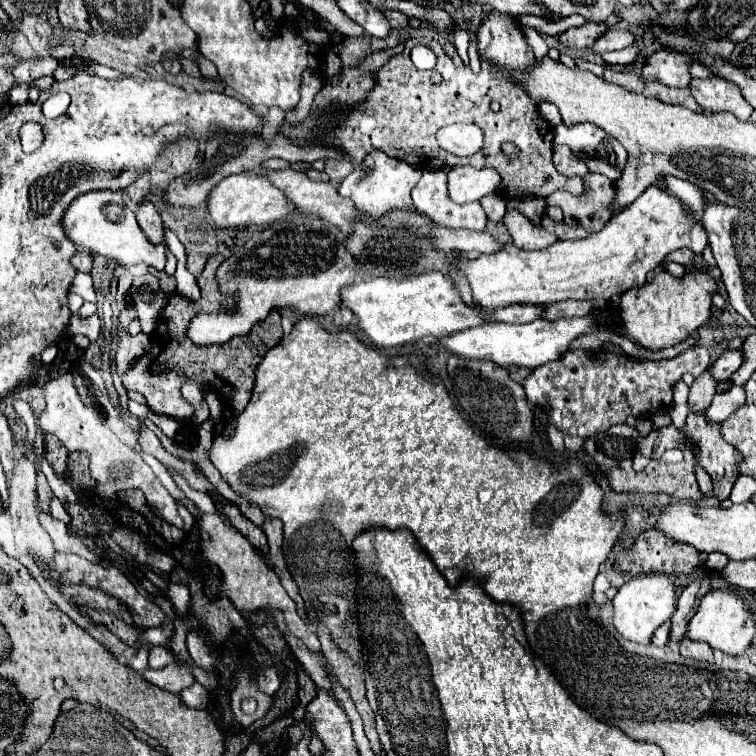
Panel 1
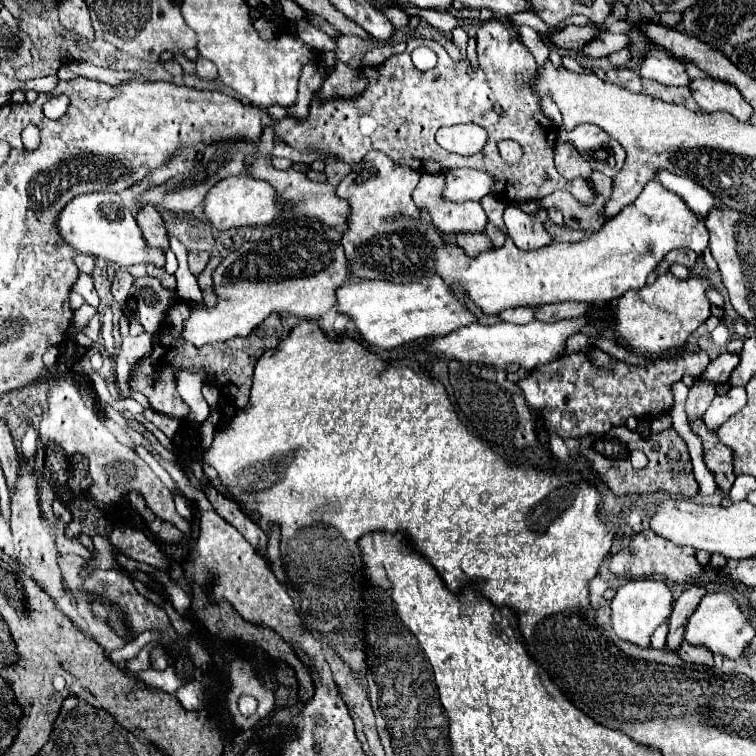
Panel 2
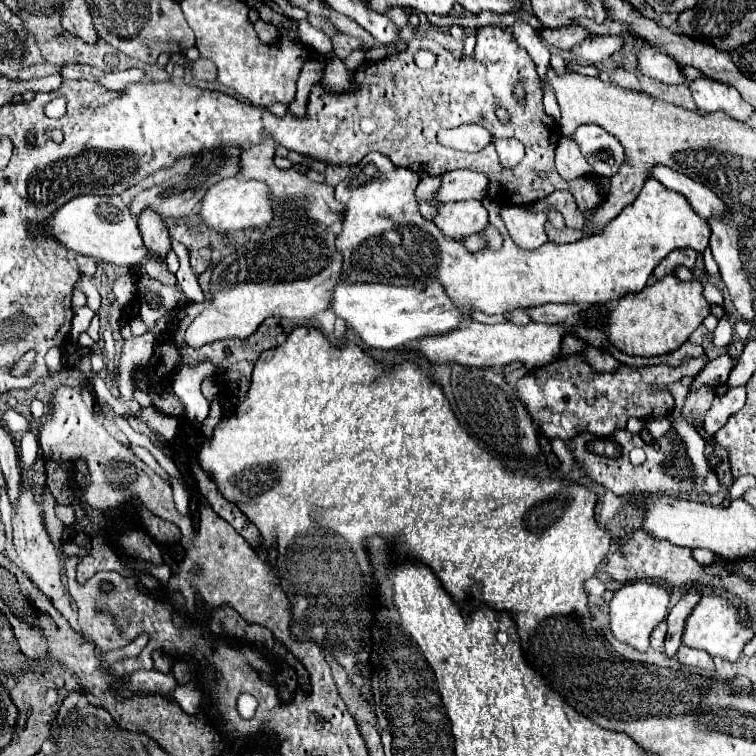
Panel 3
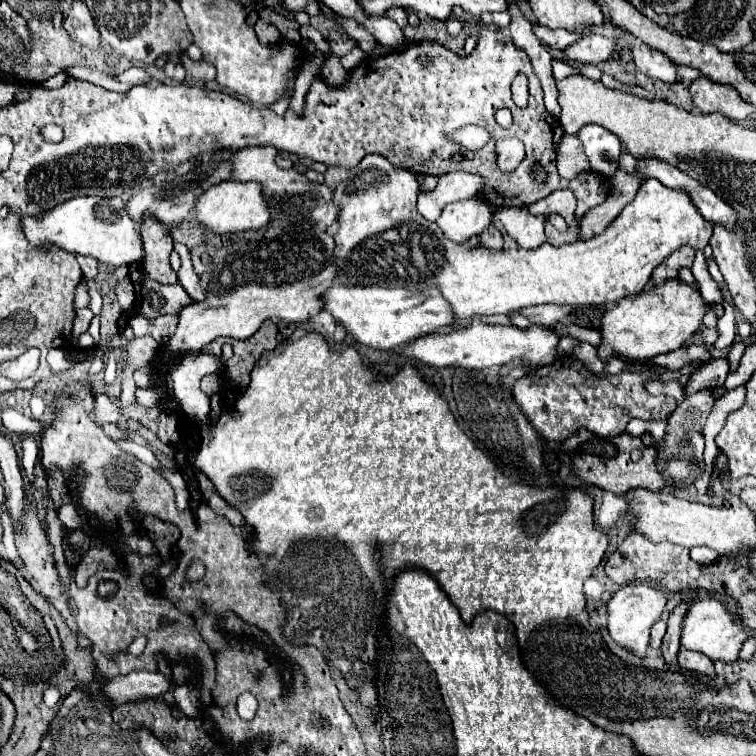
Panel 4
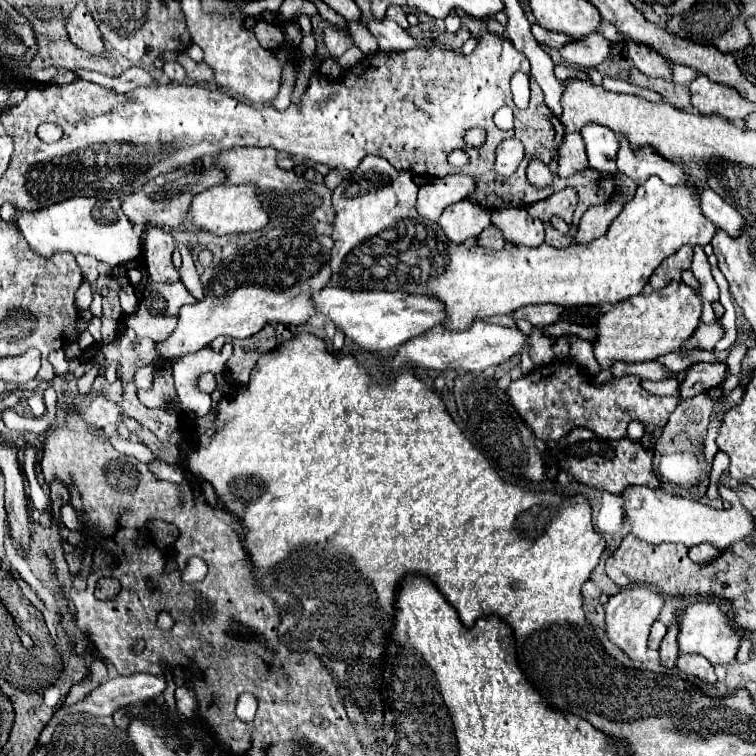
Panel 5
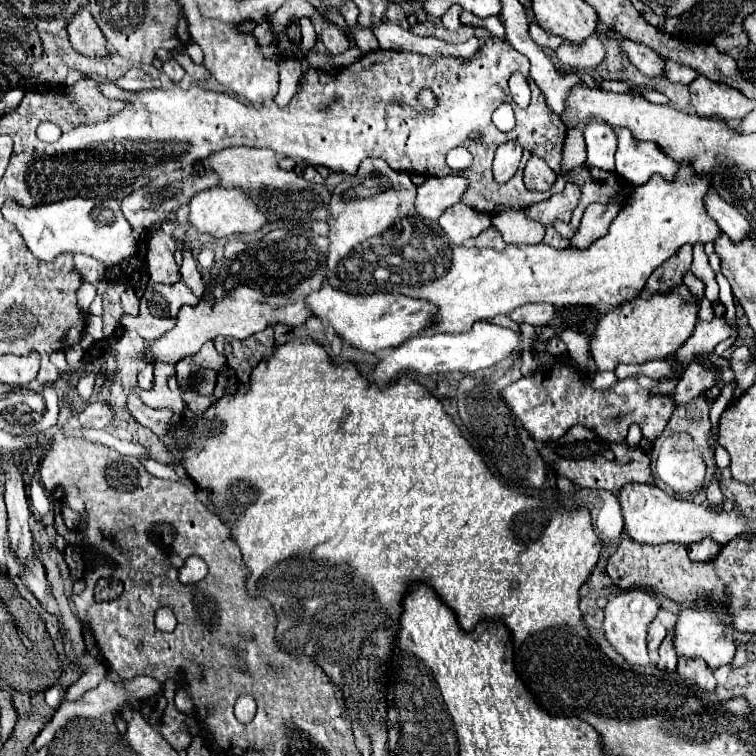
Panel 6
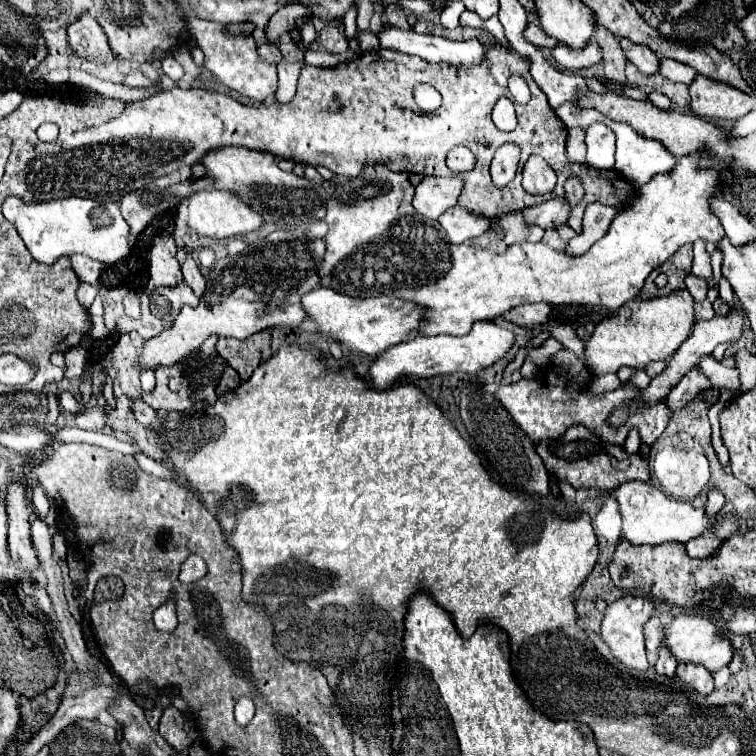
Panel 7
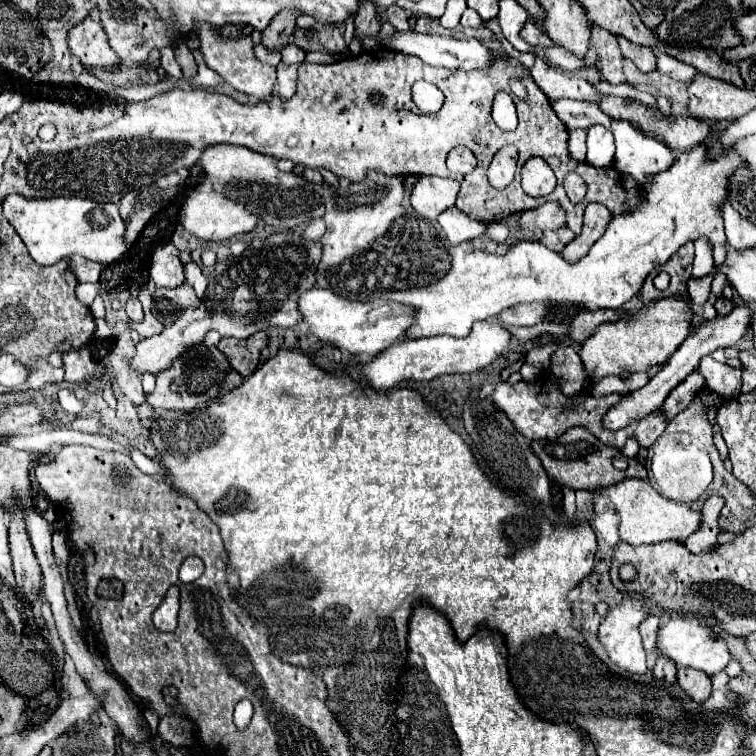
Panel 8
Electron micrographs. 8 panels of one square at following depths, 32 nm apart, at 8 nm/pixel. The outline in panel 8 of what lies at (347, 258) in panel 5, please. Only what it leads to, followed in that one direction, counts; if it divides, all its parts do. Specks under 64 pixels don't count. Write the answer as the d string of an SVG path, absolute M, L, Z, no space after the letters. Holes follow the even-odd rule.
M706 146L680 154L670 170L656 174L650 184L642 186L644 200L634 210L614 216L606 234L594 242L590 252L578 262L566 262L562 254L546 248L540 242L518 242L510 246L504 256L466 244L450 246L438 222L424 220L410 206L412 190L404 186L404 176L388 176L384 172L368 170L362 182L342 182L332 200L326 204L324 220L328 230L322 236L324 254L316 270L316 286L330 288L332 292L354 300L372 300L384 296L412 306L416 310L416 324L406 332L408 338L438 334L466 336L476 320L488 320L498 316L504 308L522 302L574 302L616 310L630 298L638 296L646 276L656 266L664 264L682 244L694 242L702 236L706 236L714 246L722 246L726 242L724 224L716 208L726 200L728 176L732 176L732 172L740 166L742 160L732 152L710 160Z

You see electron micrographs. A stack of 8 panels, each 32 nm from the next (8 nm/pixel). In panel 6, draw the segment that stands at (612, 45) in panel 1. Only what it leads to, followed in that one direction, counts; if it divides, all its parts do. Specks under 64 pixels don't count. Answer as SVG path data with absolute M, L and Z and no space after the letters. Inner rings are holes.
M592 34L580 46L576 46L572 42L564 42L556 50L556 56L564 64L564 68L568 68L568 70L596 68L604 60L606 48L604 48L604 42L596 34Z

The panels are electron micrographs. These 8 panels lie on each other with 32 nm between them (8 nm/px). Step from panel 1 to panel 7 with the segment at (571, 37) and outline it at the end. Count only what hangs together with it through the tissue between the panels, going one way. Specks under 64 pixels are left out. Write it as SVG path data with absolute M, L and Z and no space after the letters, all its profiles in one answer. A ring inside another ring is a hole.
M528 24L528 32L524 32L528 36L528 40L532 40L532 44L540 46L540 48L554 48L558 46L558 40L548 36L540 26L536 24Z

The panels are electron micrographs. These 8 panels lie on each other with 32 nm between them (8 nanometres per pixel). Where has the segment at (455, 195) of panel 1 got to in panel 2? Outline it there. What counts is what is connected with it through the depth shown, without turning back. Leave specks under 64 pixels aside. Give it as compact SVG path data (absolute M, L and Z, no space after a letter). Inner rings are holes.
M472 168L448 170L444 198L452 200L452 202L480 200L482 196L492 192L494 182L496 182L496 176L492 172L472 170Z

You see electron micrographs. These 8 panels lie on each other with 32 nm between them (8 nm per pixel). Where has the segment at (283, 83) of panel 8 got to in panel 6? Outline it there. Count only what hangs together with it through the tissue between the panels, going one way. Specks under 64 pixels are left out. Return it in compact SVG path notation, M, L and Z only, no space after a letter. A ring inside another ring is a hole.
M282 60L280 62L280 92L276 94L274 102L278 106L288 106L292 96L296 94L296 86L300 80L300 62L298 60Z

